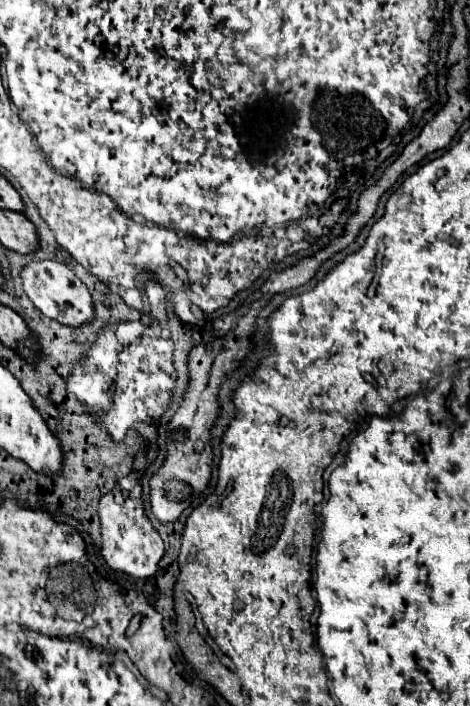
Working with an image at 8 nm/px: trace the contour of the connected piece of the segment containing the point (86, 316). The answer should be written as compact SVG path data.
M52 260L32 262L22 270L22 280L24 280L24 292L28 294L28 298L34 302L34 306L44 316L48 316L64 326L72 326L72 328L94 320L92 296L90 296L86 284L68 266L52 262Z

